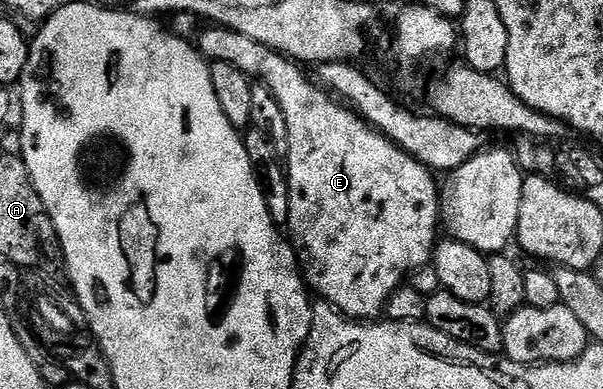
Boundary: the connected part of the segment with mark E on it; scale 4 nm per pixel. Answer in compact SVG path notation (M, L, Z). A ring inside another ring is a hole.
M210 25L209 30L202 29L195 45L210 63L226 62L235 68L239 68L250 79L260 80L265 89L269 91L271 97L279 100L279 108L283 108L285 117L284 137L289 137L289 162L287 161L287 177L289 180L289 195L291 196L291 212L289 213L289 225L287 227L287 237L297 254L297 265L301 268L301 277L304 278L306 287L314 295L329 301L328 305L332 309L342 313L347 318L354 320L377 320L382 317L389 297L408 279L414 270L421 266L430 265L433 261L433 252L439 241L439 219L441 216L441 196L439 193L439 182L436 182L434 171L429 170L422 162L412 158L407 152L403 152L387 136L383 136L373 129L356 110L348 105L342 104L334 98L328 90L321 89L316 81L310 80L300 65L291 58L286 58L284 54L251 40L251 36L243 36L243 32L231 32L222 26Z

